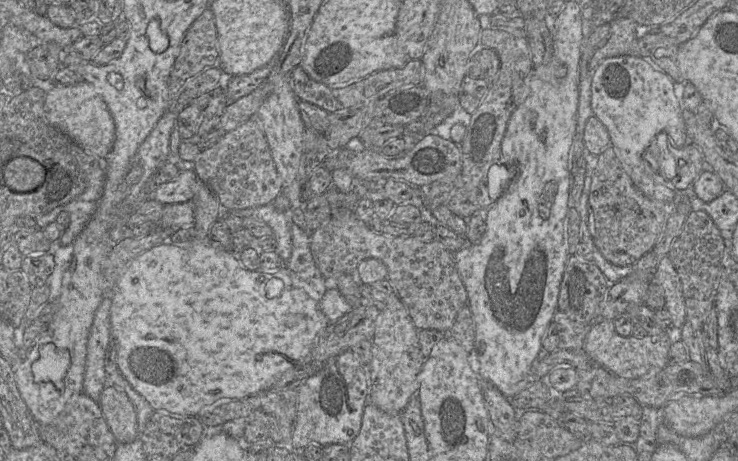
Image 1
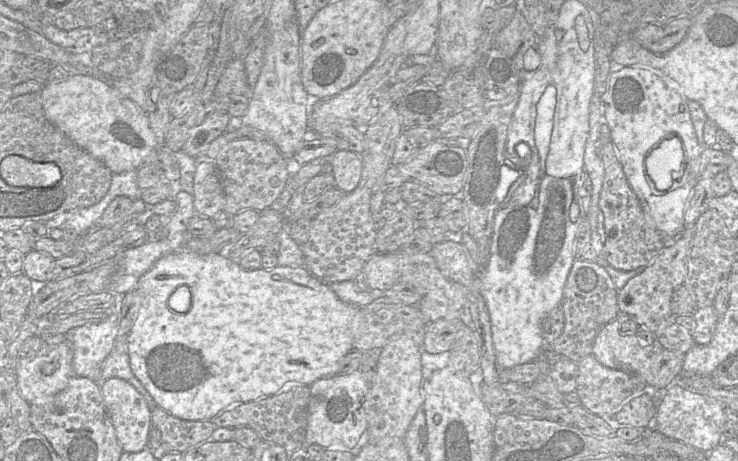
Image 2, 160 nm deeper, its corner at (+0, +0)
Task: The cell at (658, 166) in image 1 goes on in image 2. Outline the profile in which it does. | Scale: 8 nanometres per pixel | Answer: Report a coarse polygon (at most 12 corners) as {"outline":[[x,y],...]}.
{"outline":[[670,136],[647,154],[645,173],[667,192],[683,175],[680,139]]}

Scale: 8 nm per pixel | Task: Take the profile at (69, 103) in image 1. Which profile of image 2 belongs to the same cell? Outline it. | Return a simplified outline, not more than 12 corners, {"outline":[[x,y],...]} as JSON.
{"outline":[[111,80],[46,82],[47,120],[112,174],[138,170],[156,140]]}

